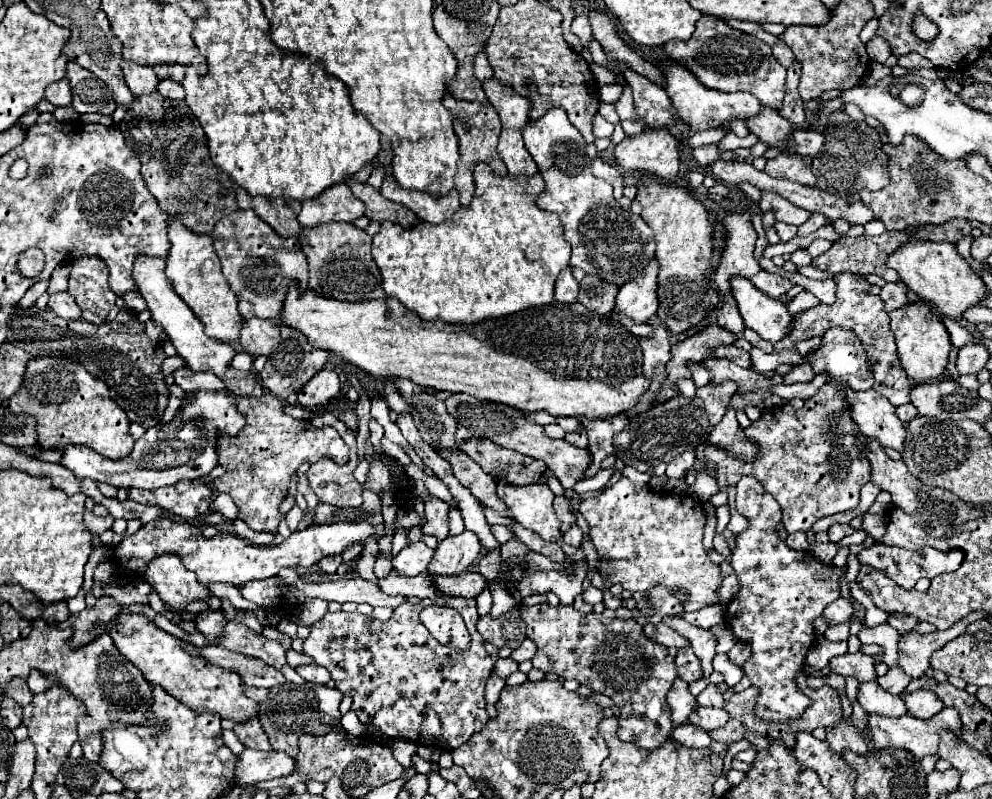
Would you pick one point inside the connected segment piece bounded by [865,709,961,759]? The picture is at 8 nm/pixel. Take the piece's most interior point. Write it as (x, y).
(921, 736)

